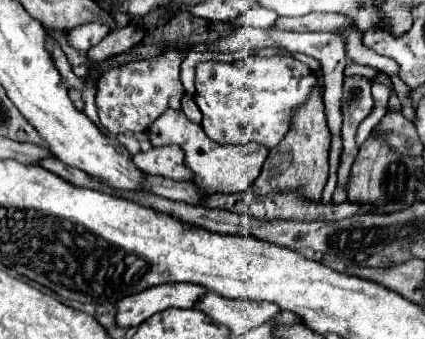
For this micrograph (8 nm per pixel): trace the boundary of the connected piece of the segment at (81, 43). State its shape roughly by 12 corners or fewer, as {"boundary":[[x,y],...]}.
{"boundary":[[85,24],[67,32],[77,50],[89,50],[111,30],[97,24]]}

